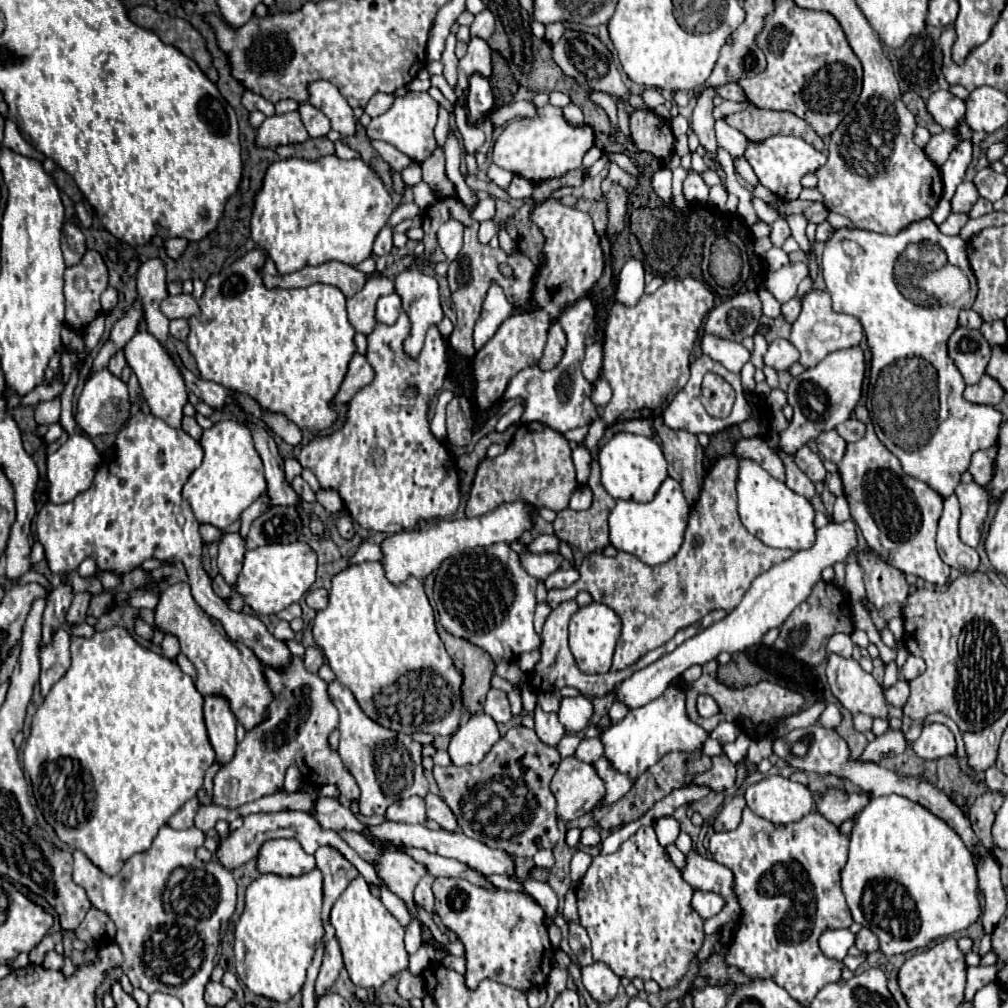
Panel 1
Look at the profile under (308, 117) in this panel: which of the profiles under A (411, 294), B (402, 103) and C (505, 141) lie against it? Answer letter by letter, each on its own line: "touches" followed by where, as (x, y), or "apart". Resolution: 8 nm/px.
A: apart
B: apart
C: apart

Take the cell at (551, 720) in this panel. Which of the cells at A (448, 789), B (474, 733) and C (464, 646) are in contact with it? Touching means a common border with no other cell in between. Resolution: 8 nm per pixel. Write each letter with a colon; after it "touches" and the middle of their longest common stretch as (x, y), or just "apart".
A: touches (541, 740)
B: apart
C: apart

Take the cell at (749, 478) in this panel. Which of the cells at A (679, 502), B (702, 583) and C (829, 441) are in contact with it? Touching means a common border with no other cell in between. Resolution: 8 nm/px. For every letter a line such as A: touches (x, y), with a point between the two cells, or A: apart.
A: apart
B: touches (737, 502)
C: apart

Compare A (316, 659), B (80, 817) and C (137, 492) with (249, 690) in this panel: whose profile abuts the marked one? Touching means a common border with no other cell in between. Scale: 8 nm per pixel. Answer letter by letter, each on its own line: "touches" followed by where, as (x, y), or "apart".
A: apart
B: touches (198, 689)
C: touches (222, 625)

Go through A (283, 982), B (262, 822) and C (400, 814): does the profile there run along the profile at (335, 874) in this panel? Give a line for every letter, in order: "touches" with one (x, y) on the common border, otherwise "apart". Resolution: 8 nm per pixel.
A: touches (322, 893)
B: touches (340, 854)
C: apart

